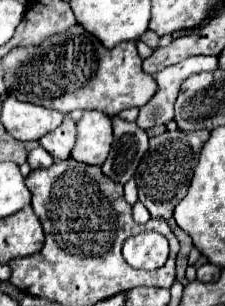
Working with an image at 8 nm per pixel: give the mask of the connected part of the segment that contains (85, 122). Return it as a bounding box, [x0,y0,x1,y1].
[72,110,112,166]

